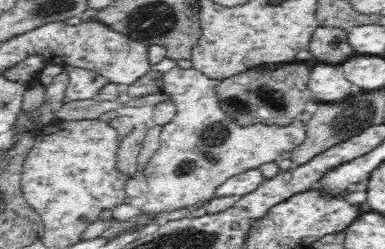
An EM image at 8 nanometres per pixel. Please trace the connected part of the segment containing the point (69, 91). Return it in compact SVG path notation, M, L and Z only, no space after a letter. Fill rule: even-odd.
M64 65L63 70L69 75L69 83L65 89L67 101L96 98L108 83L105 76L83 67Z

